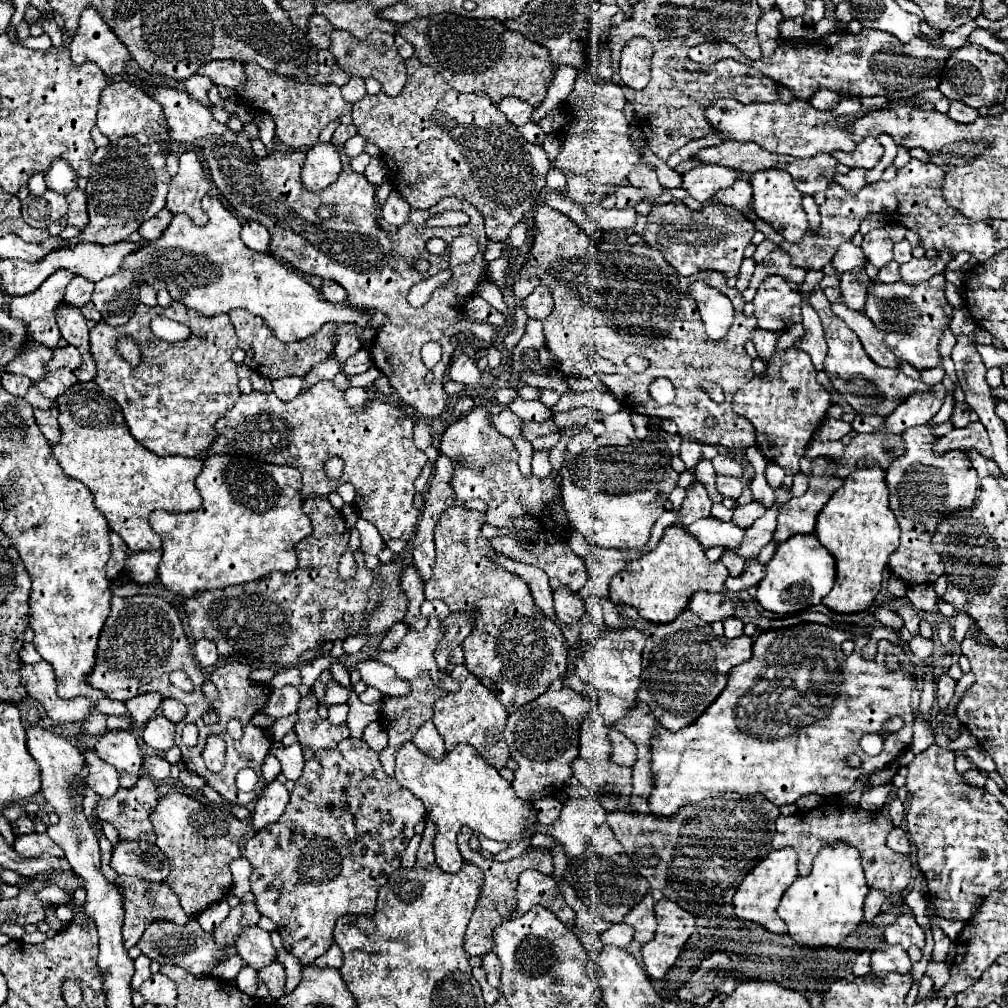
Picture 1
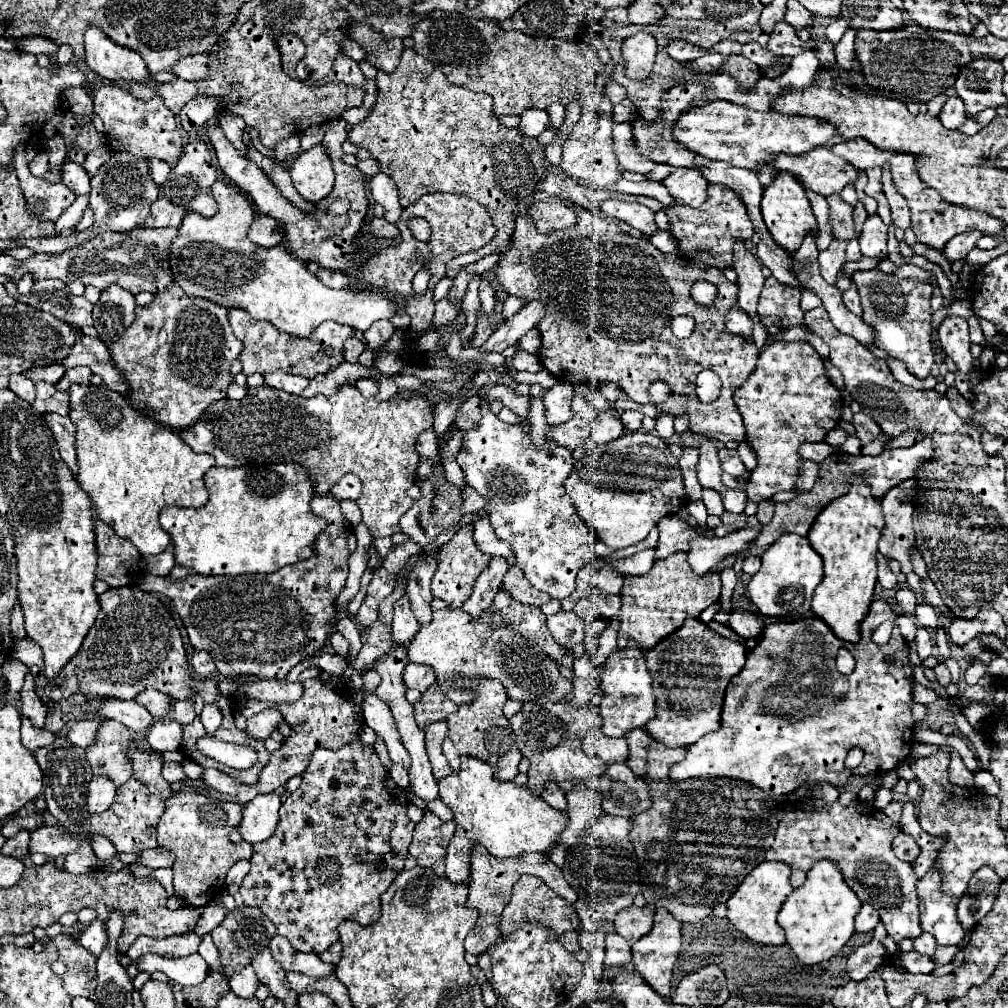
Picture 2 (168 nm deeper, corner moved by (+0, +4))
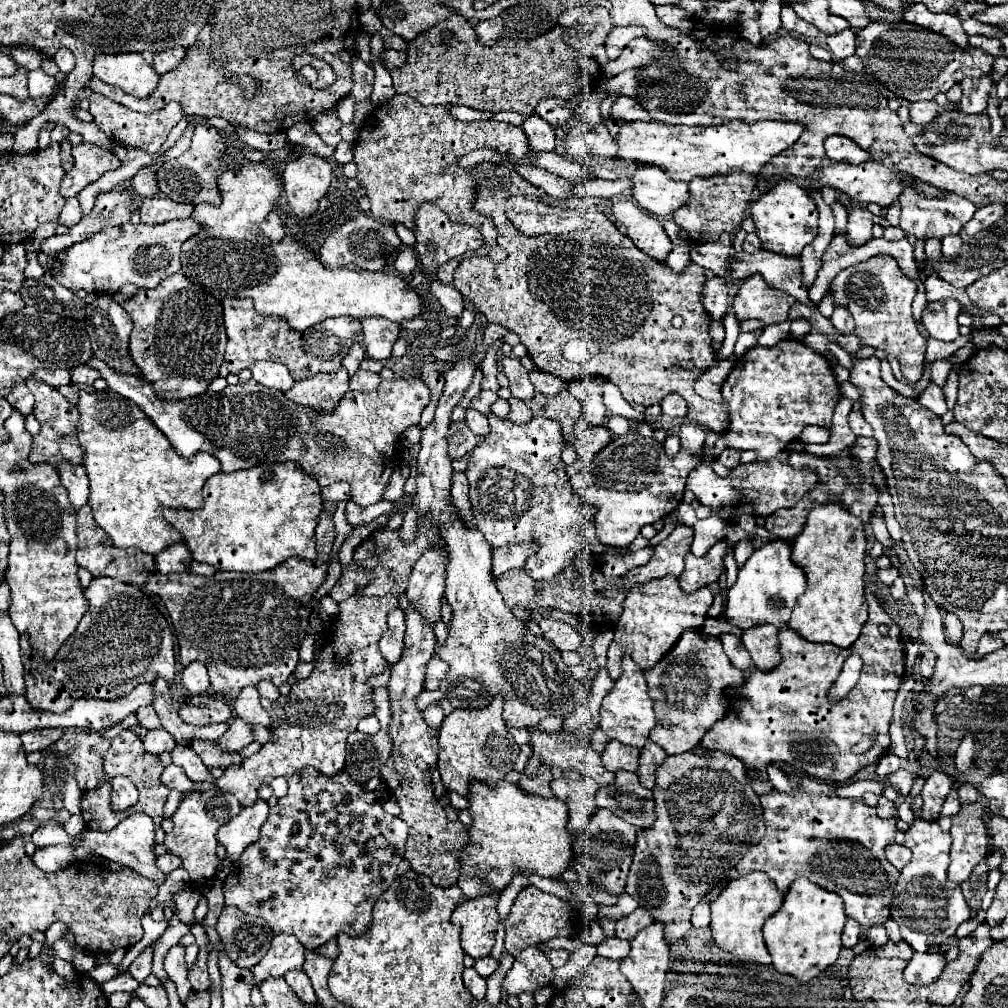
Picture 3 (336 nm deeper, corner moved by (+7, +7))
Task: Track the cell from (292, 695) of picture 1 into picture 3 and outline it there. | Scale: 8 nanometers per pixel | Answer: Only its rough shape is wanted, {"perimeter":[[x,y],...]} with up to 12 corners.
{"perimeter":[[235,718],[217,740],[223,752],[239,752],[253,742],[251,726]]}

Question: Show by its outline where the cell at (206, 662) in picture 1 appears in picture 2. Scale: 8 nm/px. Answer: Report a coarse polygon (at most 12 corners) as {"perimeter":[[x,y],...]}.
{"perimeter":[[194,651],[190,665],[202,679],[216,673],[206,651]]}

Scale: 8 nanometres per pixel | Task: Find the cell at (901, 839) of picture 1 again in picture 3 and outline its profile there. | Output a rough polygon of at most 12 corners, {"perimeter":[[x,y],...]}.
{"perimeter":[[891,844],[885,856],[897,870],[911,860],[909,848]]}

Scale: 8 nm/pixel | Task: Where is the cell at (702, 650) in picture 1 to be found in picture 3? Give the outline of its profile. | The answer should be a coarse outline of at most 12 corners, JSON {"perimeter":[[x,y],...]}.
{"perimeter":[[687,630],[645,680],[649,740],[695,750],[745,674]]}

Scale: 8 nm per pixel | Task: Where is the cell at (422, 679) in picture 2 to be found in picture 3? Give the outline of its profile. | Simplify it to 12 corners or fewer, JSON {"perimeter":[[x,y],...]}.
{"perimeter":[[433,656],[427,664],[425,690],[439,690],[449,666]]}

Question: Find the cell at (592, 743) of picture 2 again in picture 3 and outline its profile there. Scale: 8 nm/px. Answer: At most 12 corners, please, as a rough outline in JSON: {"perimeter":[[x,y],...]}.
{"perimeter":[[611,740],[601,754],[609,772],[637,772],[639,750]]}

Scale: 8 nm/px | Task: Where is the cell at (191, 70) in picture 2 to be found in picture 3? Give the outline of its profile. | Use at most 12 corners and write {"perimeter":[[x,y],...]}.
{"perimeter":[[169,48],[153,56],[157,74],[175,68],[185,48]]}

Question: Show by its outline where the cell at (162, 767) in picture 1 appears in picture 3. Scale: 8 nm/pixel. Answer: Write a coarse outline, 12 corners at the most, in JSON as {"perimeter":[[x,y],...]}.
{"perimeter":[[165,766],[161,782],[167,788],[175,788],[189,794],[193,782],[185,770],[175,766]]}

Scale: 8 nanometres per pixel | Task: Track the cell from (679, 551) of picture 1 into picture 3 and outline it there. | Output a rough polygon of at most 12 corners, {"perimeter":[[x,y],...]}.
{"perimeter":[[673,576],[633,586],[615,624],[607,672],[623,656],[653,668],[681,632],[703,628],[709,588]]}

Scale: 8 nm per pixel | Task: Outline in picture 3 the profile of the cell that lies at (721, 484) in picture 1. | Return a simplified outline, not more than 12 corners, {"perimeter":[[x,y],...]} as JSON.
{"perimeter":[[683,422],[681,446],[701,450],[705,430],[699,424]]}

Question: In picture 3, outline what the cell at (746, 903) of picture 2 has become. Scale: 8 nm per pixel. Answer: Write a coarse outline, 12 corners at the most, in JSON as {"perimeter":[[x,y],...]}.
{"perimeter":[[765,872],[711,900],[713,942],[739,964],[769,966],[761,928],[783,898]]}

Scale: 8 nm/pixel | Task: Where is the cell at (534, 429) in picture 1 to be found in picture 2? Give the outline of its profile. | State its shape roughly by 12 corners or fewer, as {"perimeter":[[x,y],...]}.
{"perimeter":[[570,419],[548,429],[548,439],[574,449],[590,437],[590,425]]}

